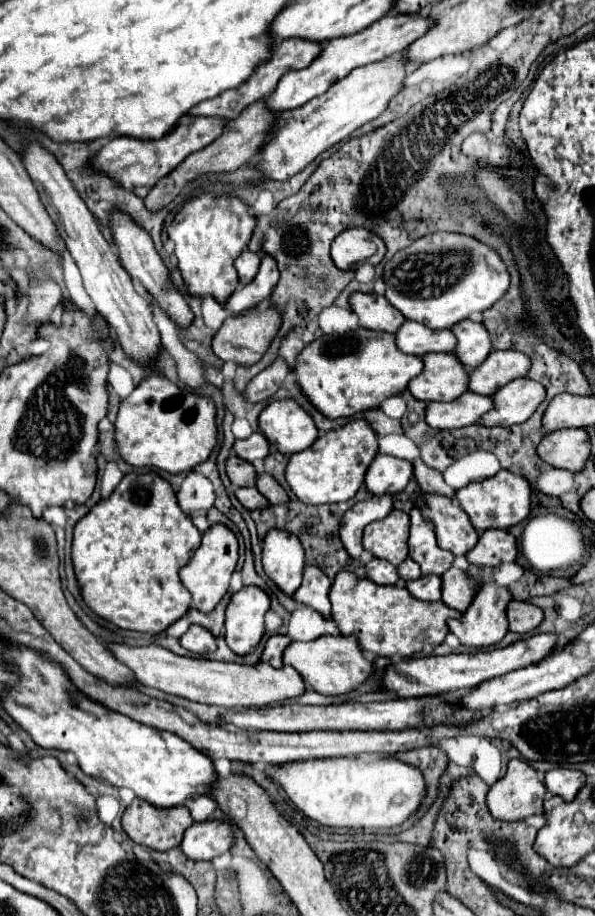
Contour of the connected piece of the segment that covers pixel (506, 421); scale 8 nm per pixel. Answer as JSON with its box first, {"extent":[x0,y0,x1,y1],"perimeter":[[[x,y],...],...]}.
{"extent":[481,377,545,427],"perimeter":[[[527,377],[509,381],[497,395],[493,395],[493,409],[481,417],[485,427],[509,427],[527,421],[537,405],[545,399],[545,387]]]}

